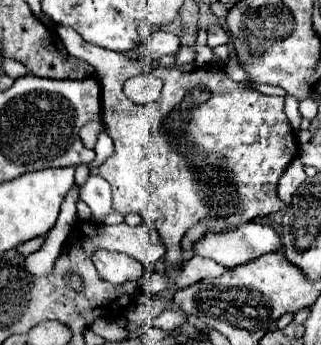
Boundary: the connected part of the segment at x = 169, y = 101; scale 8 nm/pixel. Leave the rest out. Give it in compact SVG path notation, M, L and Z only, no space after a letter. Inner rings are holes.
M57 27L57 35L61 37L69 55L93 65L101 85L101 117L107 135L115 143L115 153L99 167L99 175L113 187L113 209L123 215L139 213L143 215L145 223L153 223L167 247L167 263L177 265L193 257L193 253L181 251L181 239L189 227L201 221L207 223L207 231L221 231L225 227L237 227L253 221L255 217L265 217L285 209L277 197L277 181L287 165L297 157L299 143L283 111L283 97L261 95L243 83L235 83L217 65L197 67L193 71L157 67L153 73L165 83L159 101L151 105L137 105L123 95L123 83L125 79L143 73L141 59L85 43L81 35L69 27ZM187 149L199 151L205 155L205 159L187 159Z

